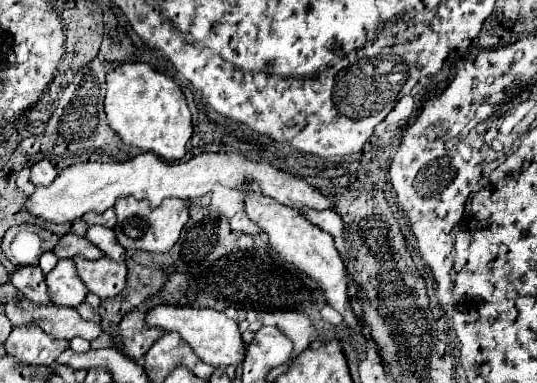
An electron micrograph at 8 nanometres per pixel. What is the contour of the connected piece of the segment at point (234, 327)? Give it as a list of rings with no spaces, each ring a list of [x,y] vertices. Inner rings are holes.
[[[156,304],[146,312],[146,326],[160,328],[166,332],[178,332],[184,342],[188,342],[198,358],[212,366],[238,366],[244,360],[244,342],[238,332],[238,324],[224,316],[224,312],[212,308],[194,308],[194,306],[174,306],[174,304]]]

